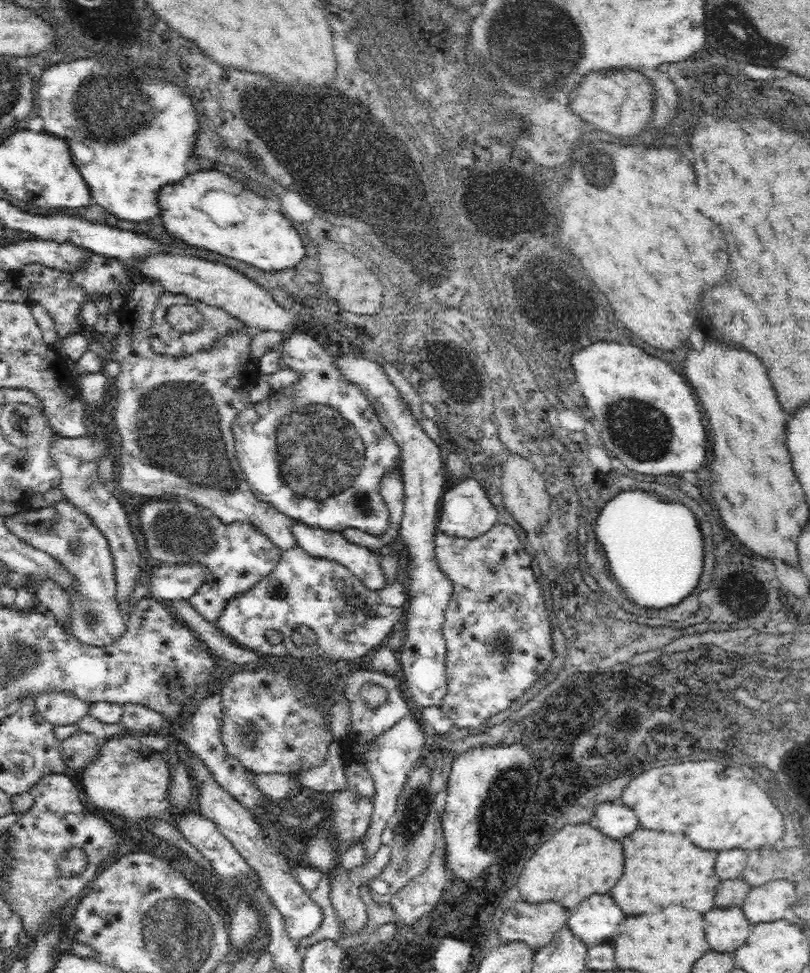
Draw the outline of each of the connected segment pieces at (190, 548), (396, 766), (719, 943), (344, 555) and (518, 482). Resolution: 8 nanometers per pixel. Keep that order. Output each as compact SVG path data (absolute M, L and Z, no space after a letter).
M188 498L142 504L140 530L146 540L146 552L152 560L164 562L167 566L199 564L207 568L206 578L189 601L198 613L214 624L220 620L232 598L241 596L274 570L283 553L256 524L250 521L224 524L212 509Z
M406 715L392 728L382 733L373 744L368 743L363 748L365 750L363 757L366 769L368 769L368 773L370 773L375 786L371 823L367 833L362 838L362 843L366 847L366 860L364 860L364 863L367 863L371 859L371 856L377 852L377 848L382 845L380 836L382 836L382 830L393 822L397 798L403 791L410 773L415 770L415 766L425 759L425 727L425 724L418 720L416 721L414 717Z
M741 907L712 908L704 916L705 939L709 948L716 952L733 953L740 946L744 946L750 936L752 924L745 918Z
M295 520L291 524L291 531L293 538L297 540L297 544L310 553L310 555L328 557L328 560L335 560L346 565L356 577L360 577L360 581L369 589L378 591L380 588L387 586L386 575L382 571L380 555L378 553L374 553L366 547L348 542L341 532L328 531L320 527L311 527L302 523L302 521Z
M508 454L508 460L501 468L503 502L517 522L517 528L522 533L541 534L542 528L548 524L548 518L550 518L551 496L547 493L545 478L536 472L536 468L529 460L519 454L512 454L512 456Z

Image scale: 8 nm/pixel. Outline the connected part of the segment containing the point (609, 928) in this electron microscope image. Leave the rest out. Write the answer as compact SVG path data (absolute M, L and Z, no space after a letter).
M594 894L569 910L567 926L587 947L612 942L620 934L624 912L608 894Z

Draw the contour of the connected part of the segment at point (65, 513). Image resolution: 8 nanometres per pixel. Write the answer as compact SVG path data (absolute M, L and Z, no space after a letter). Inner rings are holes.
M63 498L46 508L18 511L5 517L4 522L20 540L52 555L76 577L74 588L68 590L72 601L69 622L62 623L72 636L82 644L109 647L127 632L126 617L121 614L116 600L115 564L107 538L85 512ZM72 542L78 547L70 549Z

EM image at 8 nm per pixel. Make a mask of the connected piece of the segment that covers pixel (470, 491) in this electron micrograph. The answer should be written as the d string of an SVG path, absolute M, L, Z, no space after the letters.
M474 478L460 482L458 486L450 488L441 498L436 532L443 532L452 537L474 539L482 536L498 522L499 512L491 503L484 489Z

